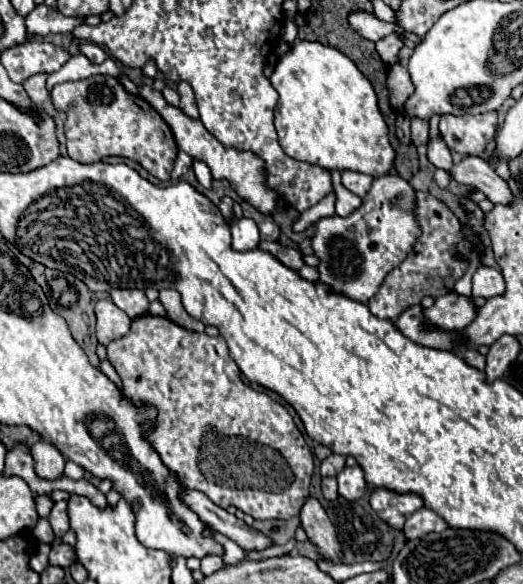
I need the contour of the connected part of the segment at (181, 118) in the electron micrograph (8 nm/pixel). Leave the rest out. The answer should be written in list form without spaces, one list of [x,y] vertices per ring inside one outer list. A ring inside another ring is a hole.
[[[141,87],[139,89],[139,95],[143,99],[147,99],[147,103],[151,103],[151,107],[165,119],[165,123],[171,127],[175,139],[177,139],[177,145],[181,151],[185,151],[187,155],[191,155],[195,161],[203,161],[209,171],[211,171],[211,177],[213,179],[227,179],[231,183],[231,187],[235,189],[235,193],[245,199],[247,203],[251,203],[255,209],[259,209],[261,213],[273,213],[277,211],[277,199],[281,199],[281,195],[273,189],[269,189],[265,185],[265,167],[263,167],[263,161],[257,157],[257,155],[251,155],[249,151],[231,151],[227,147],[223,147],[205,127],[201,121],[195,121],[187,115],[183,115],[183,111],[179,111],[179,107],[171,107],[165,103],[163,95],[159,91],[155,91],[153,87]]]

